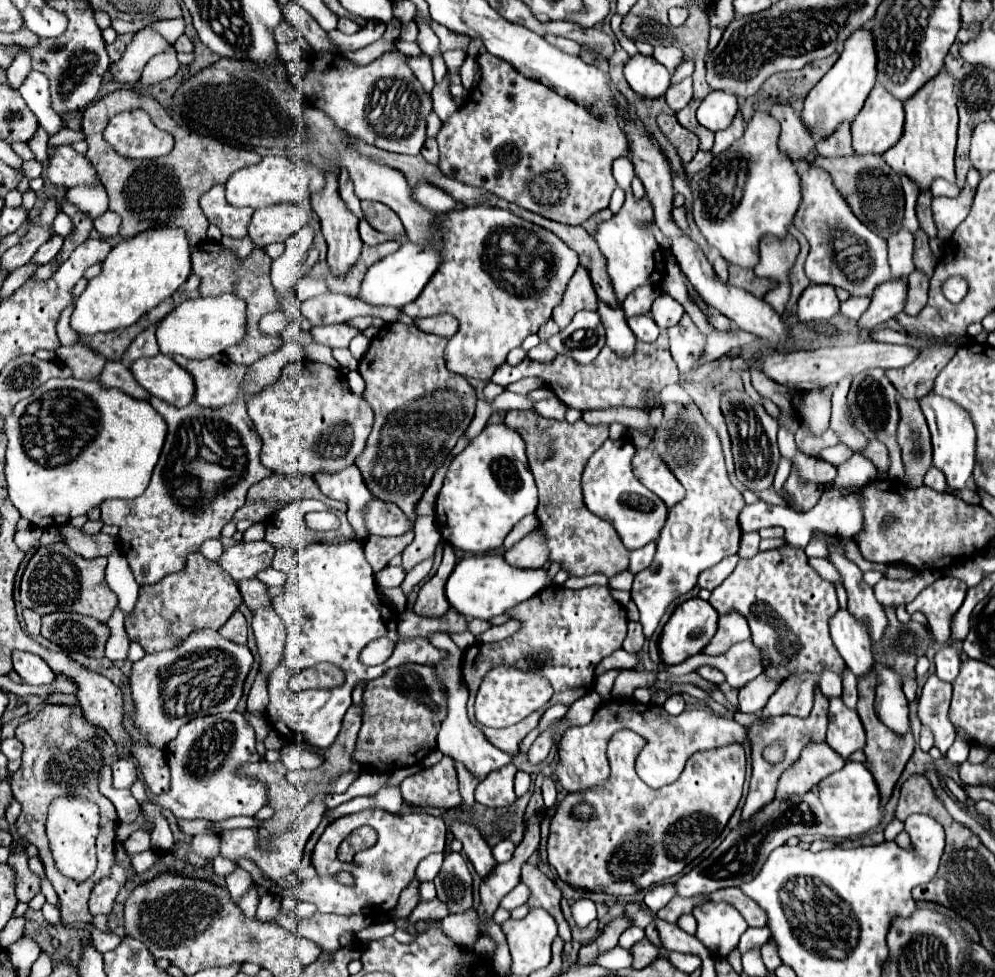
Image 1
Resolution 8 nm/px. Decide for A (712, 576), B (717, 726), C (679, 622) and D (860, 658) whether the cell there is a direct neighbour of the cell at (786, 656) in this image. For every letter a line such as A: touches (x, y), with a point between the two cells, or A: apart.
A: touches (726, 577)
B: apart
C: touches (714, 607)
D: touches (833, 642)

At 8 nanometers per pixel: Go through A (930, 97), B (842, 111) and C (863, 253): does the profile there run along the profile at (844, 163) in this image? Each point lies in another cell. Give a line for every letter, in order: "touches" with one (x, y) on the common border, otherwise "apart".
A: touches (890, 166)
B: apart
C: touches (846, 202)

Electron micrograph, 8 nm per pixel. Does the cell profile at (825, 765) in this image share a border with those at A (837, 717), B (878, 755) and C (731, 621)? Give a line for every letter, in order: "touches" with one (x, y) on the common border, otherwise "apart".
A: touches (835, 751)
B: apart
C: apart

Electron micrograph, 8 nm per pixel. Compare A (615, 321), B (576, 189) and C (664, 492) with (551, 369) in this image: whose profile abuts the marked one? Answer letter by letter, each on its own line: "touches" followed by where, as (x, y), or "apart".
A: touches (621, 354)
B: apart
C: apart

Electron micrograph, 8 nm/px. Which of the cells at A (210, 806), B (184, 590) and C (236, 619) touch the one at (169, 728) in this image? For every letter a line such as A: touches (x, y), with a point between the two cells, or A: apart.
A: touches (195, 718)
B: touches (180, 639)
C: touches (228, 639)

